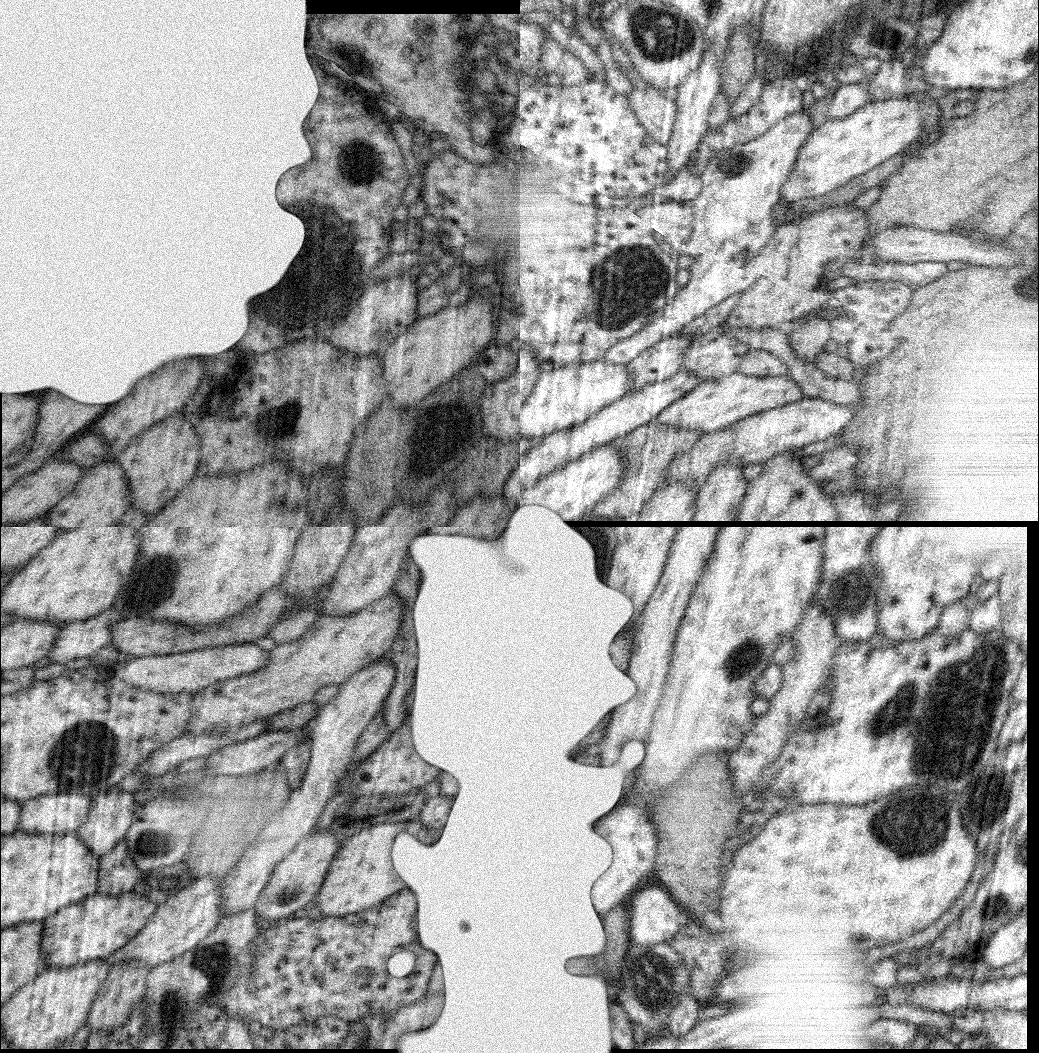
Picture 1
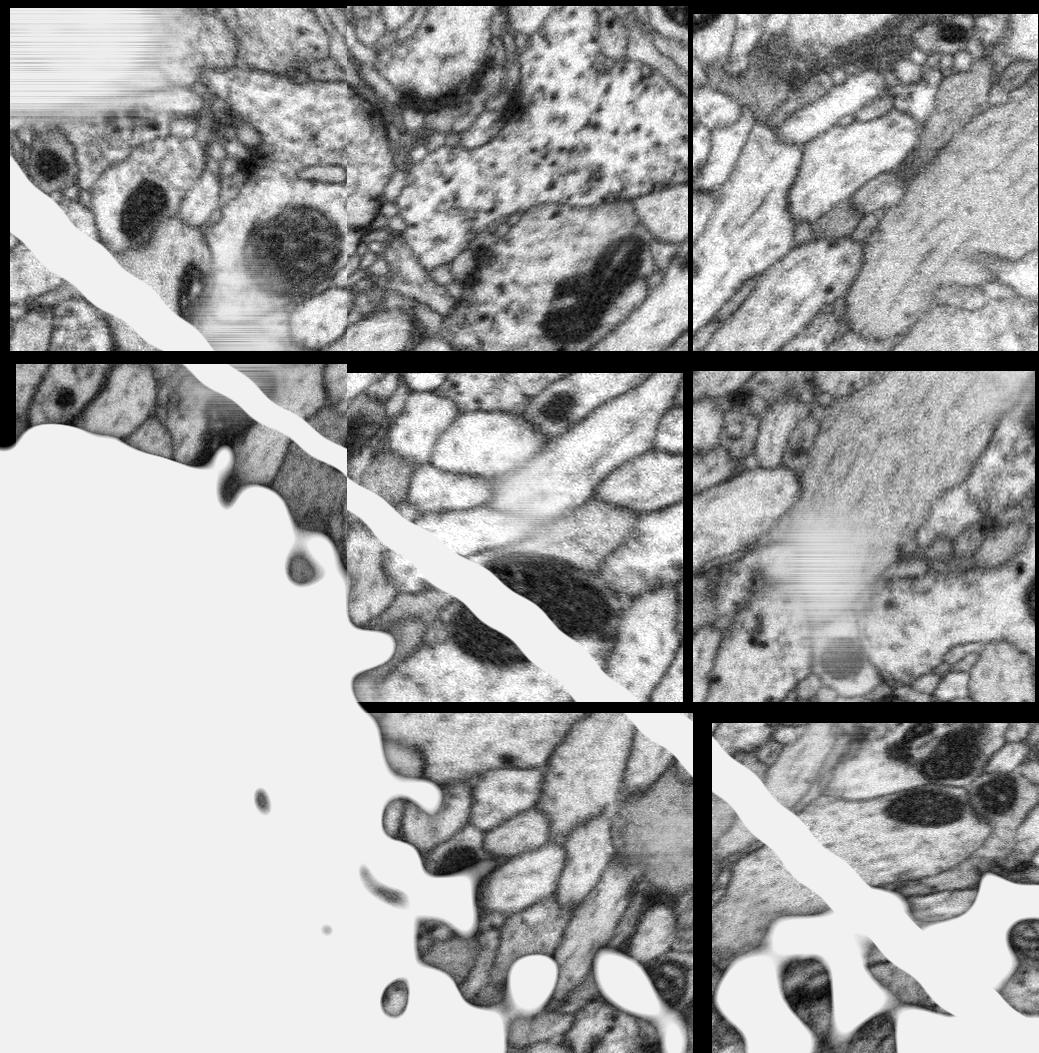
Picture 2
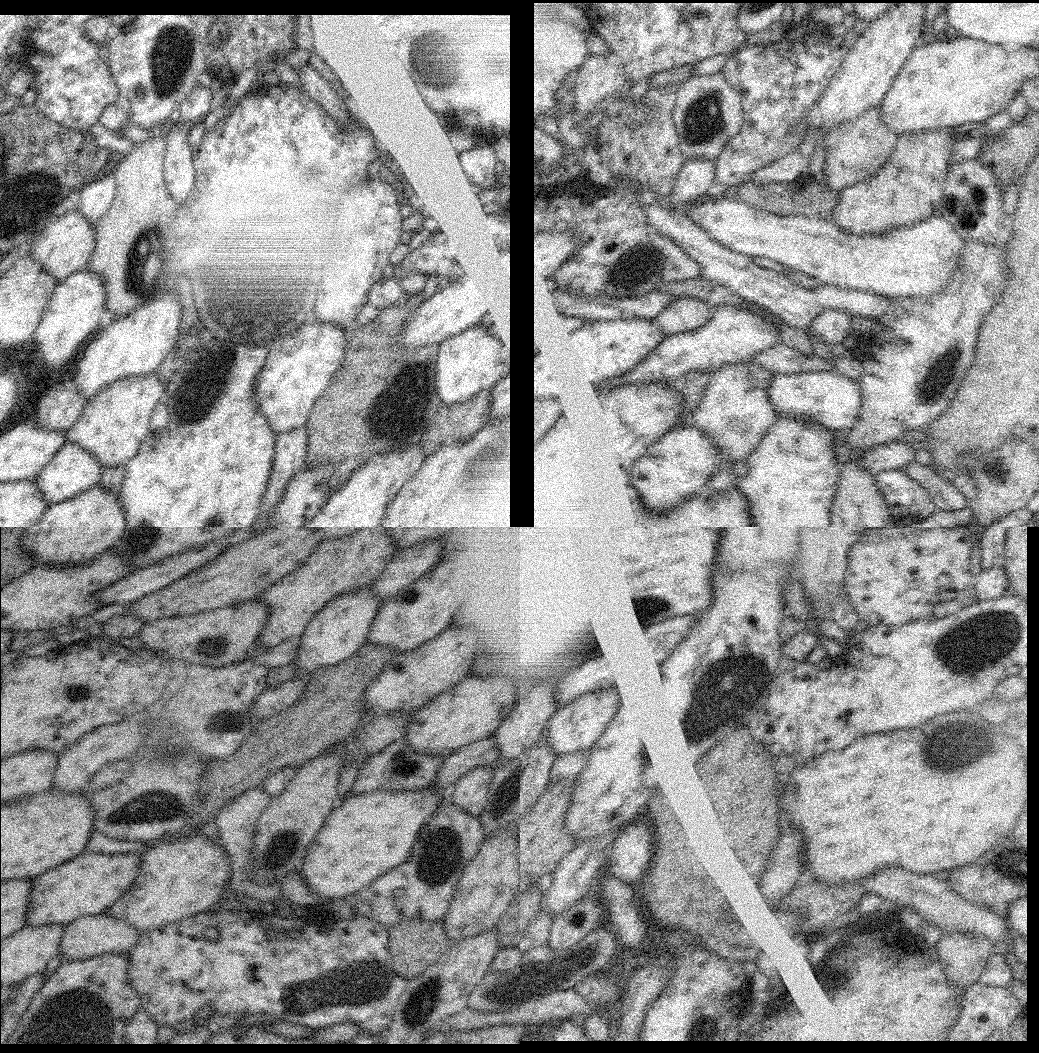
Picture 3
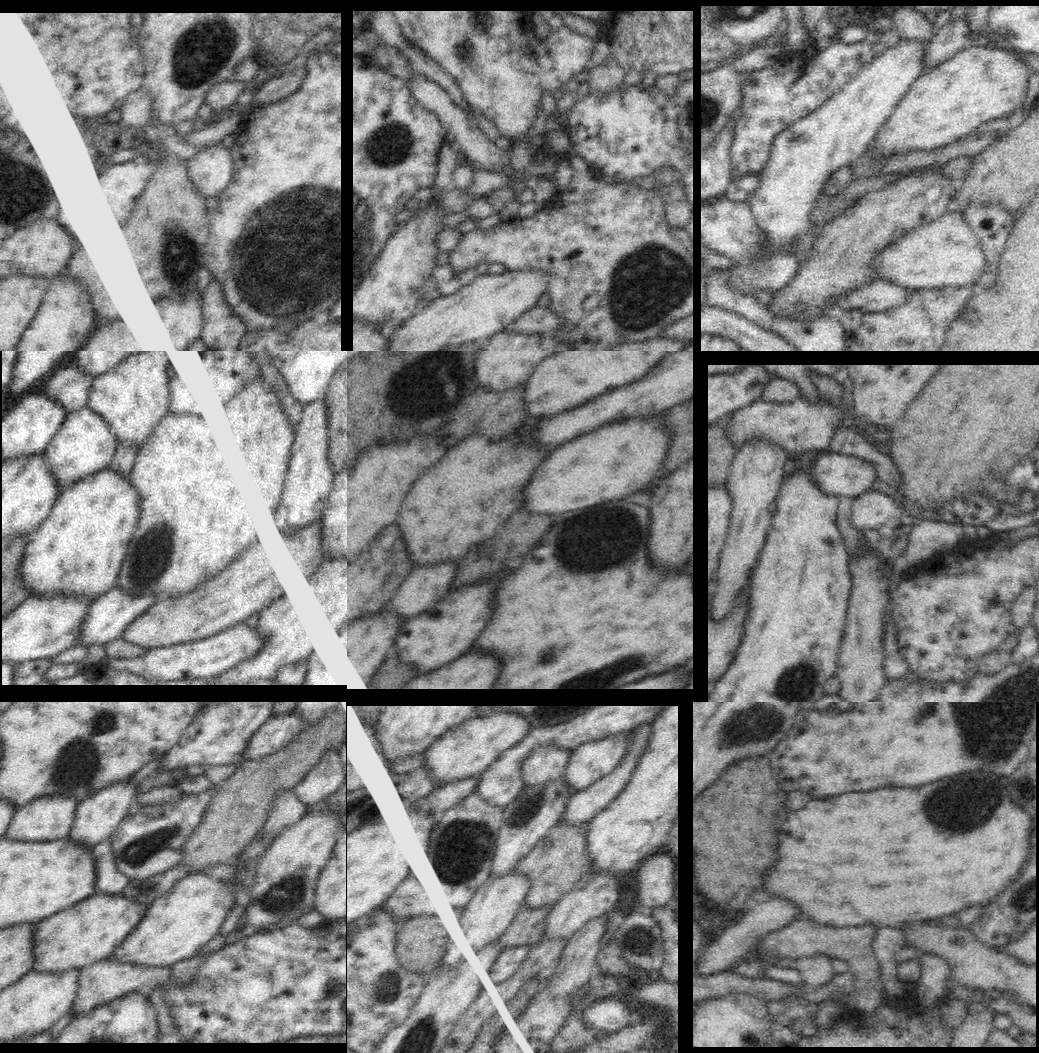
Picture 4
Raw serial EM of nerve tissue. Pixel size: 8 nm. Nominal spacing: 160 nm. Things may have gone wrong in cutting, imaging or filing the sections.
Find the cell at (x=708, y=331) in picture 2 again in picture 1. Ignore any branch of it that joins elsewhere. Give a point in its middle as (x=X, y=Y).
(x=662, y=359)

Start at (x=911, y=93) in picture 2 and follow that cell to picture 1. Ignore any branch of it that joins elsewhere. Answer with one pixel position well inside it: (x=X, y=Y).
(x=888, y=84)

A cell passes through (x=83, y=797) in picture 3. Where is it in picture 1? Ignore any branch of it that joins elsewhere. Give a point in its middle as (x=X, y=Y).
(x=18, y=877)

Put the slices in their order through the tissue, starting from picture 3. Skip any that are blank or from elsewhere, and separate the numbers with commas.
3, 4, 1, 2

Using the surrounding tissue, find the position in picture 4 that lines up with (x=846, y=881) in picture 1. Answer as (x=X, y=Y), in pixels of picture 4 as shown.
(x=878, y=863)

